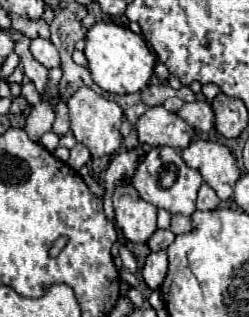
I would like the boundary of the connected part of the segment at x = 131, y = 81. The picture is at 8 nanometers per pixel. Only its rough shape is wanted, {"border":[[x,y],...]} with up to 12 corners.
{"border":[[128,26],[86,34],[92,80],[106,92],[144,90],[154,56]]}

